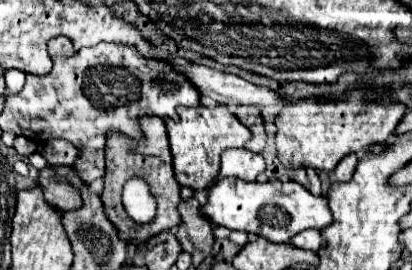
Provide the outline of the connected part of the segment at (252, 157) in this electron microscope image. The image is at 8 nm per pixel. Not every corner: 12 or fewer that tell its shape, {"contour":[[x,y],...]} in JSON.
{"contour":[[225,149],[217,179],[255,181],[265,171],[259,153]]}

